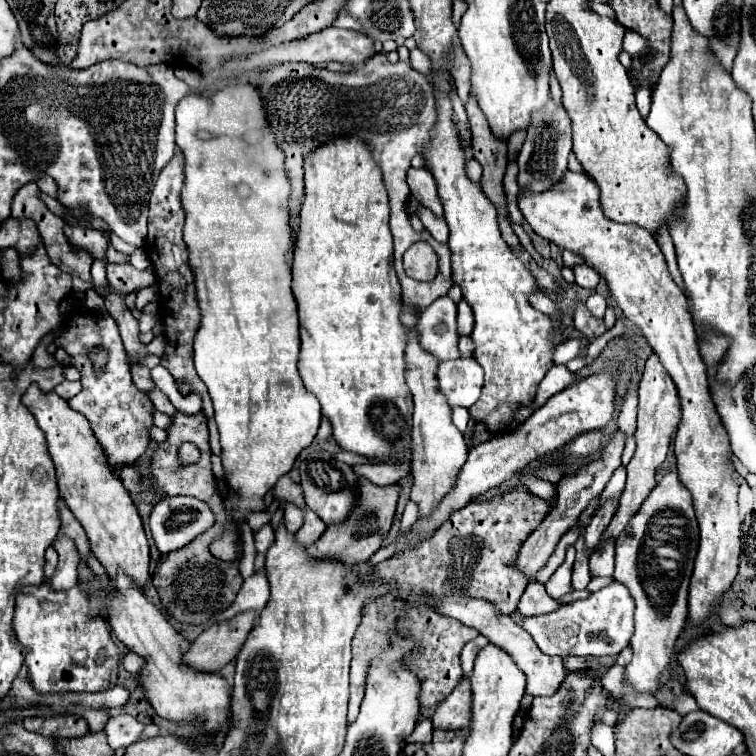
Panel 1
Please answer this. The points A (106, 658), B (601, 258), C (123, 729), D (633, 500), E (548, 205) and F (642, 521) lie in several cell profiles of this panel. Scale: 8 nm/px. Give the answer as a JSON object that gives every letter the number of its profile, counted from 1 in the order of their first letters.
{"A":1,"B":2,"C":3,"D":4,"E":2,"F":5}

